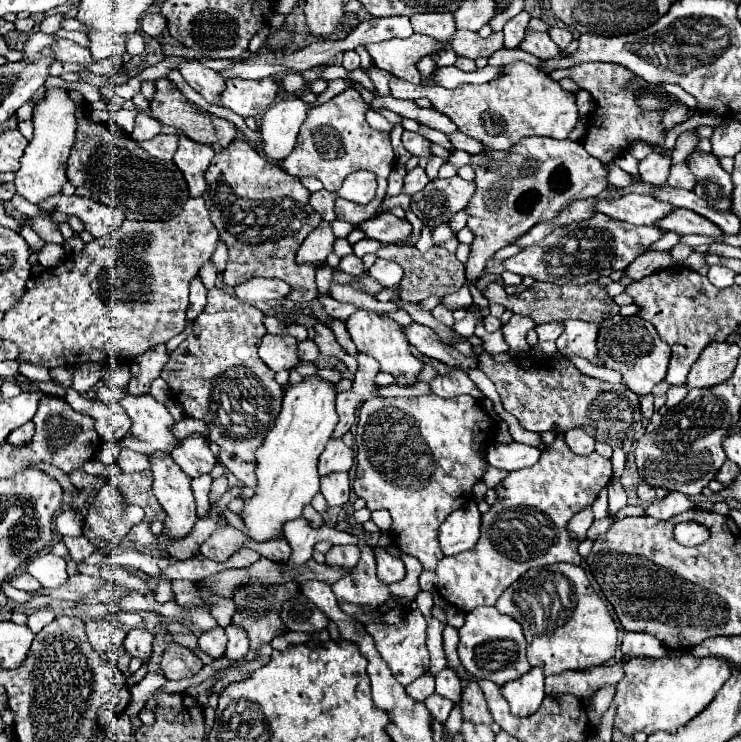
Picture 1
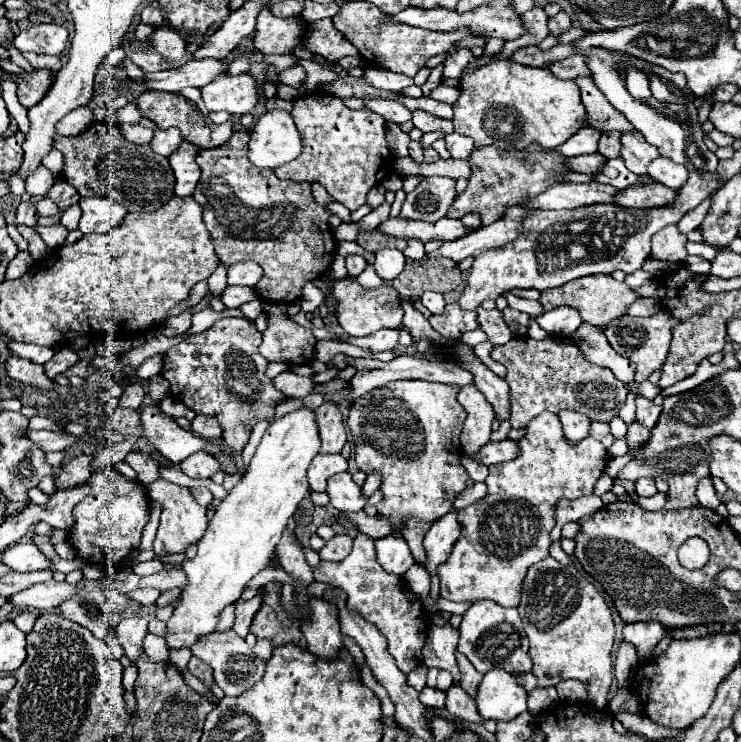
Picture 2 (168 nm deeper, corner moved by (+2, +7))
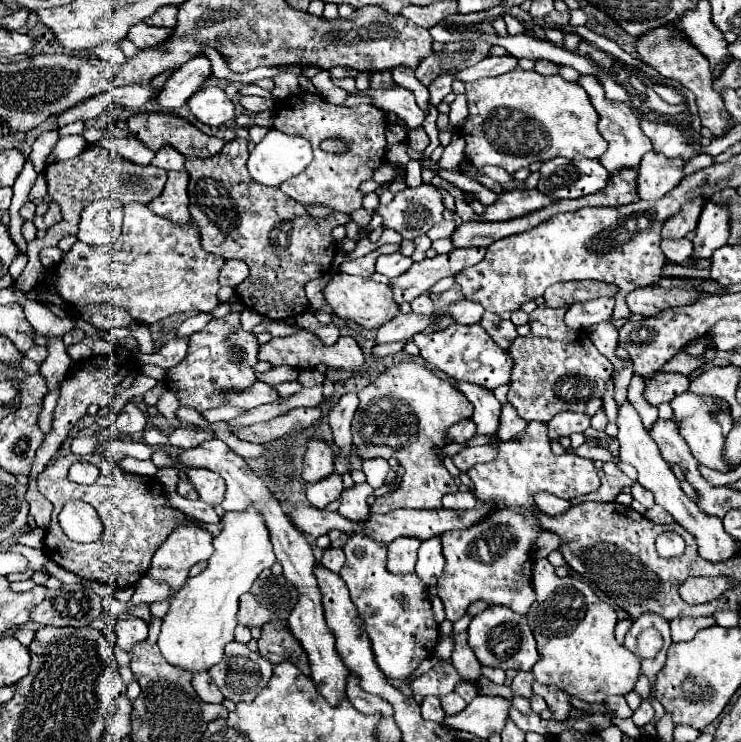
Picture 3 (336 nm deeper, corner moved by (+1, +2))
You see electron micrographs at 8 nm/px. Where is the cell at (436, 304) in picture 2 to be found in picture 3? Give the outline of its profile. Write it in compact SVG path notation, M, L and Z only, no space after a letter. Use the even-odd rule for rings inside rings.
M423 294L423 296L419 296L411 302L411 308L413 308L415 314L431 314L433 312L433 302L427 294Z

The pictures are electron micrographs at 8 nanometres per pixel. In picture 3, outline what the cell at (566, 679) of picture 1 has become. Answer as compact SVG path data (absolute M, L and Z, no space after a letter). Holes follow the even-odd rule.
M517 672L517 676L513 678L513 684L511 684L513 694L531 698L533 696L533 692L531 692L531 680L533 680L531 672Z

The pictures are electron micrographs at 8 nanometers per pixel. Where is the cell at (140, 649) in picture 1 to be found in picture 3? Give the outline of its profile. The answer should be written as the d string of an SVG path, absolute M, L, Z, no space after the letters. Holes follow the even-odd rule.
M123 618L115 624L115 630L117 630L117 644L123 648L123 650L131 650L131 646L135 642L143 642L147 638L147 622L141 620L141 618Z

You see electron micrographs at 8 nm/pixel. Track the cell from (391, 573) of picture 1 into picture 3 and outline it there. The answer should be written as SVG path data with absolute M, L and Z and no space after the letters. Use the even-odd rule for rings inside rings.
M397 538L389 544L387 552L387 568L393 574L409 574L415 572L415 562L417 562L417 548L421 540L417 538Z

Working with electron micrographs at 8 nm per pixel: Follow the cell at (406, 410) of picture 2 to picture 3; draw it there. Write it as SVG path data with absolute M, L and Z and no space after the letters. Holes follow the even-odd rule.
M399 362L385 368L375 382L365 386L359 396L359 408L351 422L353 444L363 460L397 458L405 468L399 490L375 498L373 514L385 514L397 508L441 508L441 498L457 492L455 478L441 462L445 430L465 418L471 418L471 402L447 380L441 380L419 362Z

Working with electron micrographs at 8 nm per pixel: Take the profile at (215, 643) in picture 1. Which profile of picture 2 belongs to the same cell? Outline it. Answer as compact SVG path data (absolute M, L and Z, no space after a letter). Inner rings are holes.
M232 629L204 635L200 641L192 645L192 653L214 669L214 681L224 691L224 695L230 695L230 697L238 697L242 691L250 689L264 675L264 661L260 661L254 655L254 651L246 645L246 641L238 637Z

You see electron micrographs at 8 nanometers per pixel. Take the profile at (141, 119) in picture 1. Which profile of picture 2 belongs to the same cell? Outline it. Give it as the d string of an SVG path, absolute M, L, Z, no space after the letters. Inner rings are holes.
M124 123L124 125L120 125L120 129L122 129L122 135L136 145L150 143L150 139L152 139L152 129L146 129L138 123Z

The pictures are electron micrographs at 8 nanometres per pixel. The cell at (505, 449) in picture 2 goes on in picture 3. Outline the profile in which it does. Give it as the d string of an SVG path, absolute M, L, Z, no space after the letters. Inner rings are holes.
M475 446L475 448L463 448L461 452L453 454L451 458L453 458L453 464L461 470L461 476L463 476L475 464L495 460L495 454L497 454L497 448L491 448L491 446Z

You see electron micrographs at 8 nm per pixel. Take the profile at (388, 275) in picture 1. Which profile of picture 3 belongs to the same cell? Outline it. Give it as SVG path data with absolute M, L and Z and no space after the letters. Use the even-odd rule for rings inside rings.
M401 252L395 254L381 254L377 258L377 272L385 274L387 278L397 278L401 276L405 270L409 270L409 266L413 264L411 258L403 256Z

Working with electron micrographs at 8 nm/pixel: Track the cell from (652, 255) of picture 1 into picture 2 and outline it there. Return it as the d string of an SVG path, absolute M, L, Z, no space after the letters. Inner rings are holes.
M670 225L662 231L658 231L652 237L652 259L668 261L668 263L684 263L688 257L686 251L686 235L682 235L676 225Z

